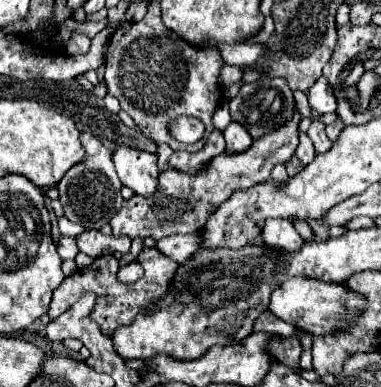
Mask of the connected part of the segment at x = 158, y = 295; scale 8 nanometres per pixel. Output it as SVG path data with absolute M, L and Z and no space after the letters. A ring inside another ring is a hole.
M143 247L141 255L139 255L139 261L141 261L141 267L145 269L145 275L133 283L133 285L125 285L125 283L119 283L117 281L117 269L119 269L119 263L117 263L117 257L115 255L101 255L97 257L89 267L85 269L77 269L73 275L69 275L53 293L53 301L49 305L49 317L55 319L59 317L65 309L69 309L83 293L95 293L97 295L97 303L91 311L91 319L95 323L99 323L101 331L105 335L111 335L111 331L115 331L117 327L121 325L131 325L133 319L137 317L139 311L143 309L149 309L153 307L155 303L159 303L167 291L169 291L169 283L179 267L179 263L173 263L173 259L165 257L161 251L157 251L155 247Z

